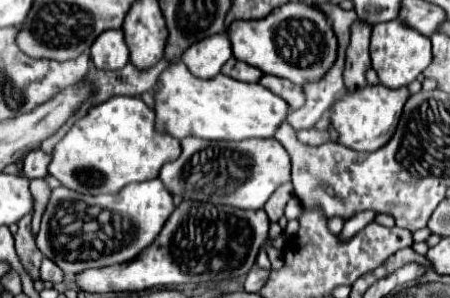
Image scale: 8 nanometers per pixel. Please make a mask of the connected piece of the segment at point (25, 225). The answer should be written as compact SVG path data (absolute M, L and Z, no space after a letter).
M28 213L20 223L18 223L18 231L16 231L16 255L22 263L22 267L28 271L30 279L32 281L38 281L40 273L40 263L44 259L44 255L38 251L36 243L34 243L34 235L32 235L32 227L30 227L30 221L32 221L32 213Z

